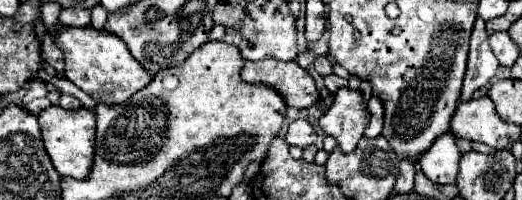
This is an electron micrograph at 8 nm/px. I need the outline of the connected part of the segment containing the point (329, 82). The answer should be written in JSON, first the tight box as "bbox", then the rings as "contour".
{"bbox":[323,73,347,93],"contour":[[[335,73],[325,75],[323,79],[325,79],[325,87],[327,87],[327,91],[329,91],[329,93],[337,93],[341,87],[347,87],[347,79],[337,77]]]}

